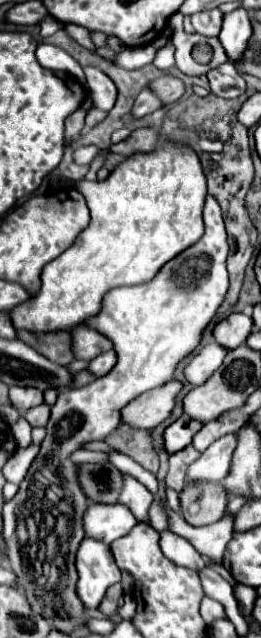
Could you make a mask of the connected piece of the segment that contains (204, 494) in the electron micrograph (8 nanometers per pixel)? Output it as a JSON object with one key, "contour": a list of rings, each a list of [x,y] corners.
{"contour":[[[187,482],[181,492],[181,512],[191,526],[213,524],[227,510],[227,492],[221,484]]]}

